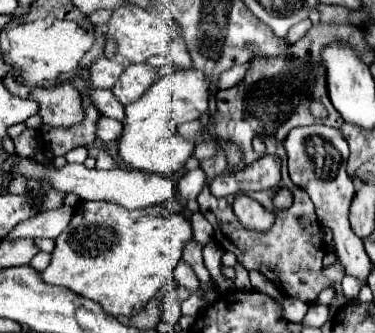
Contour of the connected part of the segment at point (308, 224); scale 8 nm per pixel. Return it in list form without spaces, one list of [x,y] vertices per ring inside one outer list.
[[[283,168],[281,188],[291,190],[293,204],[291,204],[291,208],[287,212],[275,212],[277,222],[273,224],[273,228],[269,232],[245,230],[237,222],[237,218],[233,214],[233,208],[231,208],[235,194],[225,196],[225,198],[217,198],[217,196],[211,194],[209,184],[207,184],[203,188],[203,192],[199,194],[197,202],[201,206],[203,216],[211,222],[213,240],[217,242],[217,246],[221,246],[221,250],[233,252],[237,256],[237,260],[247,270],[261,272],[267,280],[271,280],[285,294],[289,294],[293,298],[299,298],[299,300],[303,300],[307,304],[313,304],[323,288],[333,286],[333,282],[329,278],[325,278],[323,272],[321,272],[323,270],[321,260],[325,256],[325,244],[323,244],[321,238],[317,238],[321,226],[319,226],[319,220],[315,216],[315,208],[313,208],[313,202],[309,200],[309,194],[291,182],[285,168]]]

